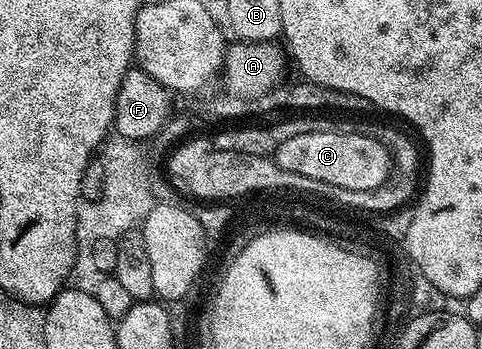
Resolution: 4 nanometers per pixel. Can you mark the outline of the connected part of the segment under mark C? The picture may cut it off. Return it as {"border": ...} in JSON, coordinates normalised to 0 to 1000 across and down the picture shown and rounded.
{"border":[[[622,378],[622,390],[606,390],[575,418],[564,450],[589,493],[614,493],[614,504],[641,504],[645,516],[739,550],[803,530],[813,496],[811,430],[761,384]]]}

